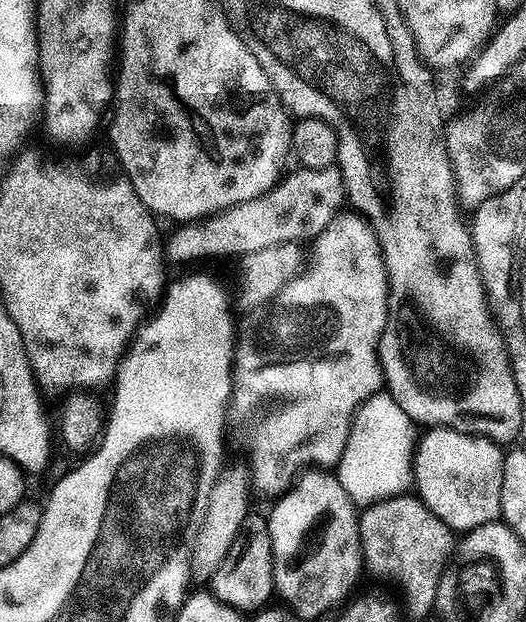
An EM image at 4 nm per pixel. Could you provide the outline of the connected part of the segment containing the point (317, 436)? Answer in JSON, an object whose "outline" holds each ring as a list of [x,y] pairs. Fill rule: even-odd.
{"outline":[[[342,213],[333,219],[333,222],[326,228],[317,239],[317,246],[311,250],[311,261],[307,269],[293,281],[286,284],[279,293],[275,301],[268,307],[262,318],[257,318],[254,322],[249,322],[245,327],[240,327],[239,337],[235,342],[235,365],[233,368],[233,396],[231,399],[231,414],[237,418],[249,418],[250,456],[251,473],[253,485],[259,491],[272,496],[280,496],[290,489],[302,468],[333,468],[342,456],[343,448],[349,435],[349,425],[354,414],[363,403],[373,394],[382,389],[383,379],[381,377],[381,365],[377,361],[377,340],[385,327],[385,315],[387,314],[387,304],[389,303],[389,279],[385,276],[385,267],[381,251],[377,245],[377,237],[372,230],[356,213]]]}

